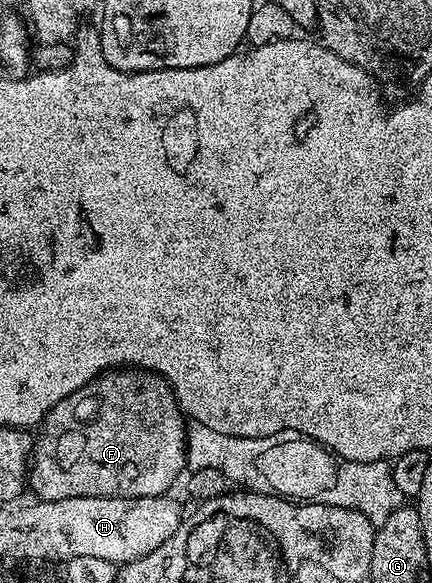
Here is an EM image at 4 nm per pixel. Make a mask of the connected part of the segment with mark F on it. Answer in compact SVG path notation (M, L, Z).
M113 369L92 379L82 389L70 393L58 405L44 416L42 426L34 439L34 446L30 456L30 491L36 495L37 500L62 501L70 497L98 497L99 499L141 499L142 497L154 497L155 495L168 495L171 487L175 485L176 478L183 476L188 461L188 428L186 416L180 409L176 400L176 394L172 392L172 386L161 375L155 375L152 371L143 369Z

